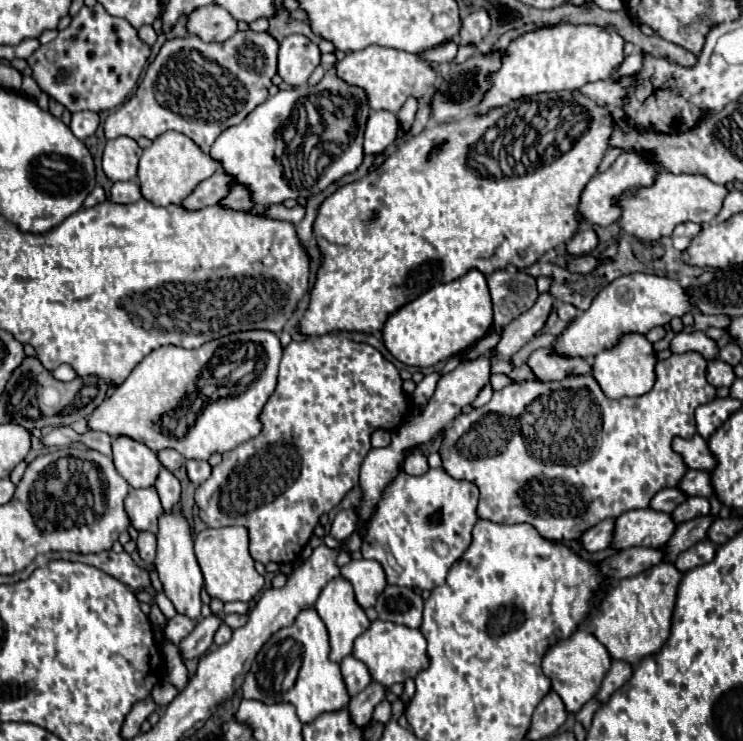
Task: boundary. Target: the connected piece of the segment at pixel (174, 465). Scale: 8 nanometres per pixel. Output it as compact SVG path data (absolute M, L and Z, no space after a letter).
M161 450L157 456L159 456L161 464L171 472L175 472L177 468L181 468L185 464L185 458L177 450Z

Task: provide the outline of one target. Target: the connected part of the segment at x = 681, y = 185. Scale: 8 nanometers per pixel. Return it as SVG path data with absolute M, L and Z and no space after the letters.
M657 172L655 182L651 186L627 190L621 196L617 196L617 206L621 208L619 226L623 232L639 240L653 242L663 236L671 236L673 228L681 222L689 222L689 220L697 224L711 222L721 210L725 194L727 194L725 186L719 186L701 174Z

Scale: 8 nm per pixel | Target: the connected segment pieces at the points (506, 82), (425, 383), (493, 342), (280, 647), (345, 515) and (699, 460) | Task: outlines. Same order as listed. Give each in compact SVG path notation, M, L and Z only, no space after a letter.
M551 24L525 32L509 42L501 54L501 66L489 72L489 90L479 102L479 114L487 114L491 108L505 106L511 100L533 96L541 92L577 90L587 82L605 80L615 74L615 68L623 62L625 40L613 26L595 24Z
M427 374L427 376L417 384L415 392L411 394L411 402L413 402L413 404L423 406L423 404L433 396L433 390L435 390L435 386L437 386L437 380L439 380L439 378L441 378L439 374Z
M495 332L488 336L485 336L479 342L477 342L475 348L470 351L470 353L465 356L462 361L473 360L478 358L479 356L488 353L488 350L497 345L497 342L499 342L500 337L500 332Z
M305 610L289 630L279 630L265 642L241 684L241 694L247 700L265 704L289 702L297 708L297 716L303 724L313 722L323 712L339 712L349 704L341 668L337 662L329 662L329 636L315 610Z
M339 510L331 522L329 536L333 536L335 540L349 538L355 532L355 520L357 520L357 516L353 510Z
M695 434L689 440L675 438L673 440L673 450L681 454L687 468L711 472L713 466L715 466L715 458L713 458L713 454L709 454L709 446L699 434Z

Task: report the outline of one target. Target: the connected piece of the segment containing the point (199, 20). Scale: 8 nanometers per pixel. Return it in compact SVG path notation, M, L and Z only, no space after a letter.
M201 6L187 16L187 32L199 36L203 42L225 42L237 32L235 18L221 10L221 6Z

